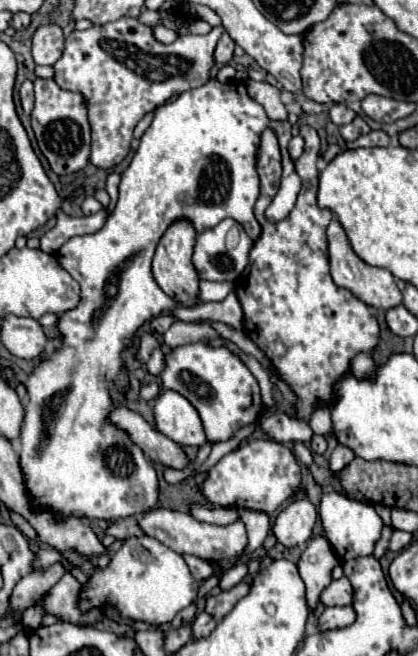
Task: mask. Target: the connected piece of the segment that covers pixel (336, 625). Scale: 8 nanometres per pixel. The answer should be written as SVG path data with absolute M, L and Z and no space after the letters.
M326 607L324 613L318 617L318 631L344 629L352 625L354 619L356 619L356 613L352 607Z

